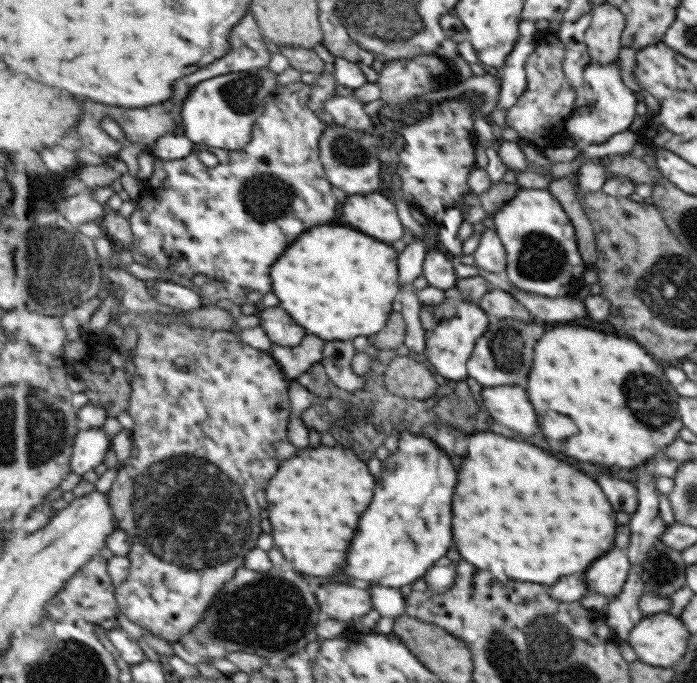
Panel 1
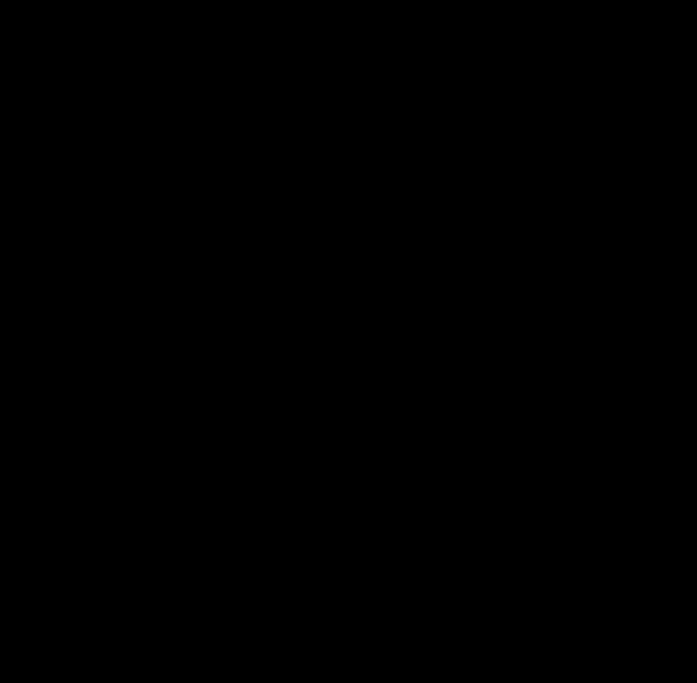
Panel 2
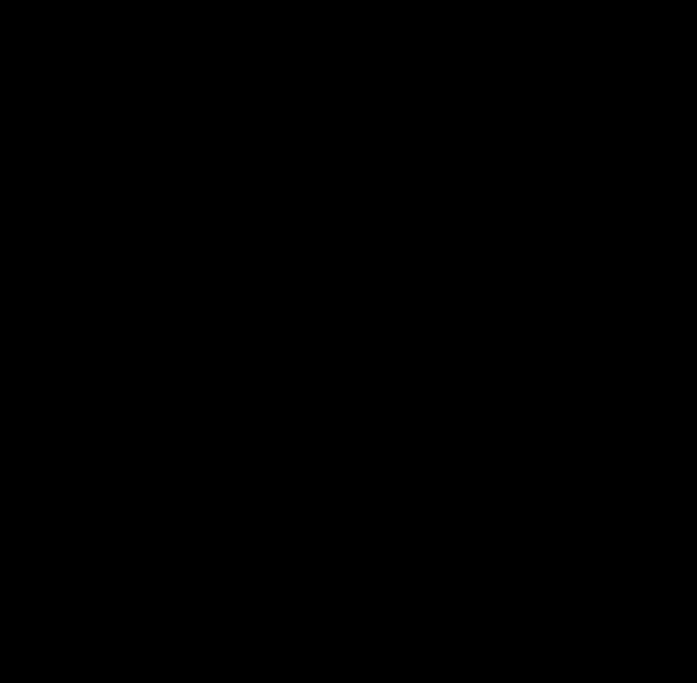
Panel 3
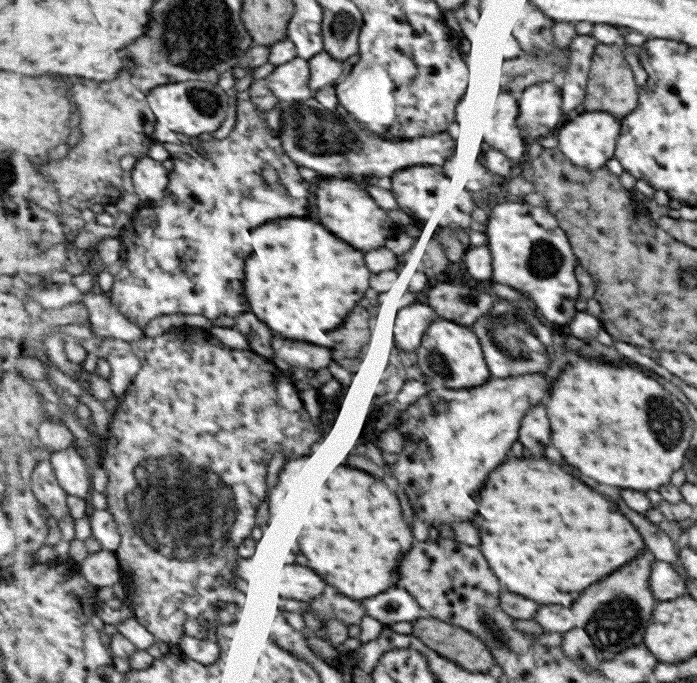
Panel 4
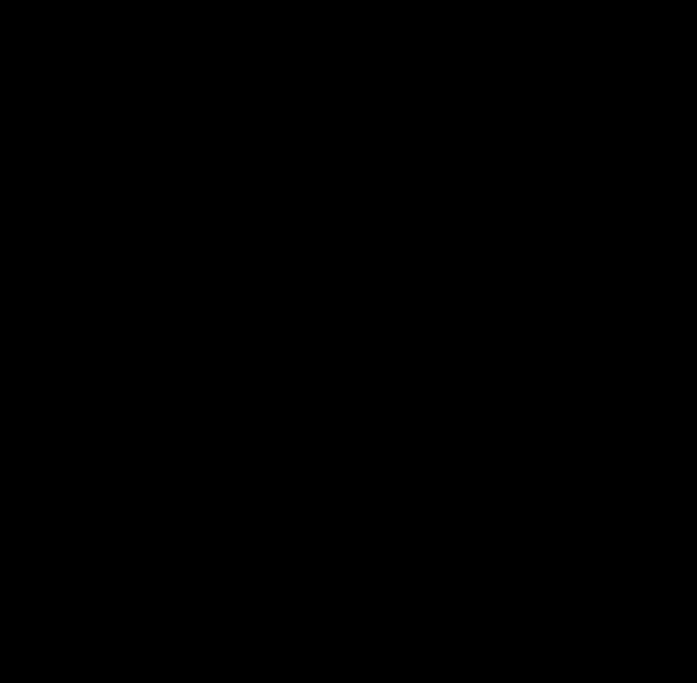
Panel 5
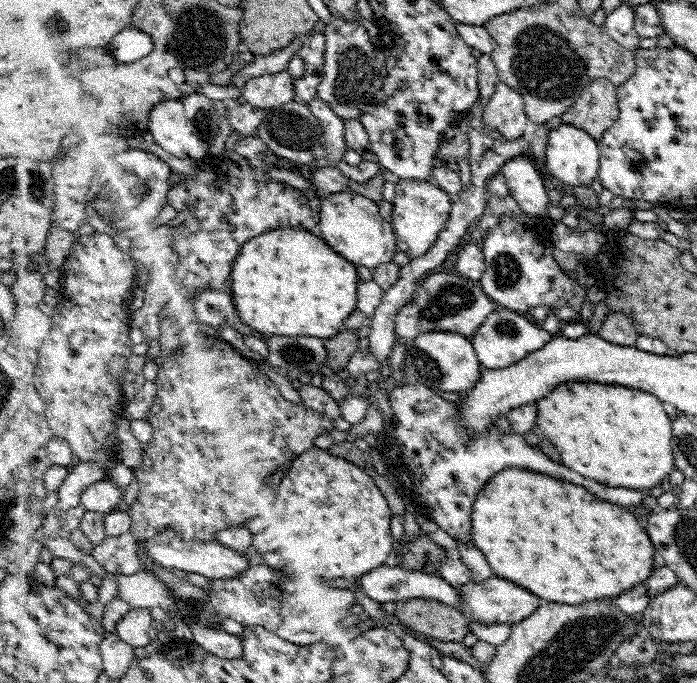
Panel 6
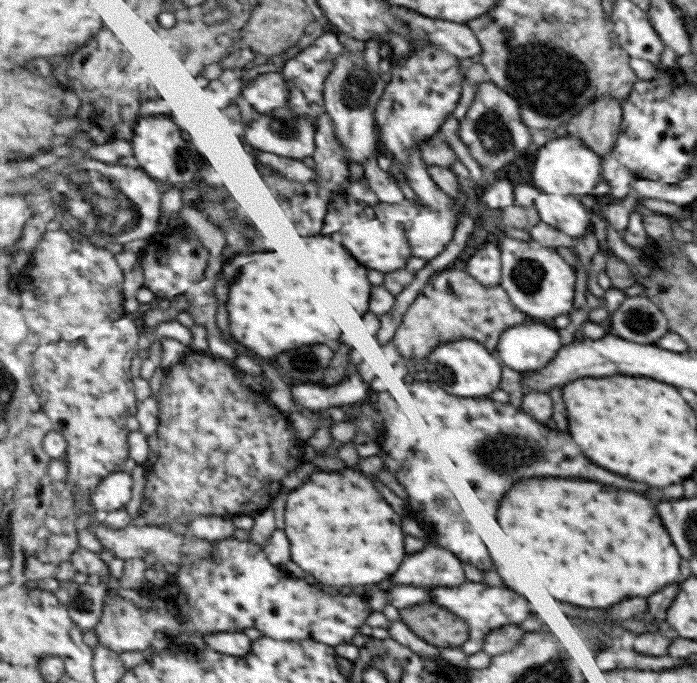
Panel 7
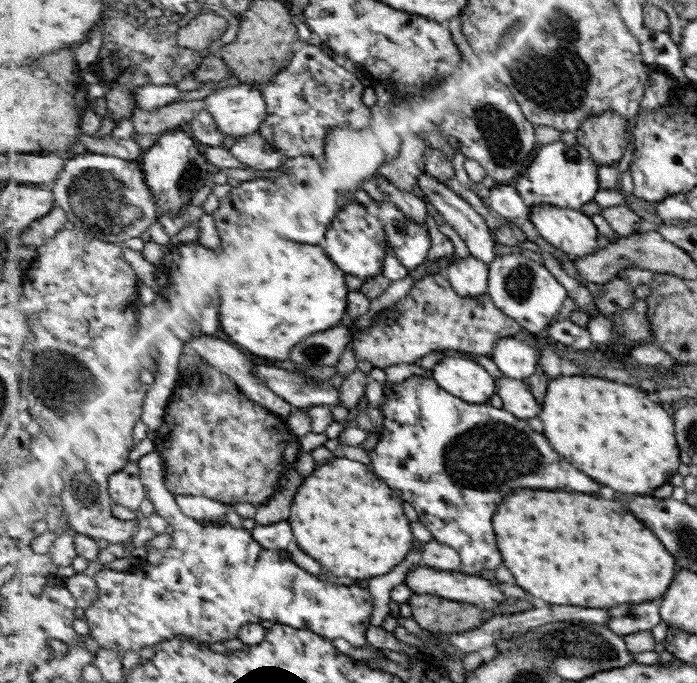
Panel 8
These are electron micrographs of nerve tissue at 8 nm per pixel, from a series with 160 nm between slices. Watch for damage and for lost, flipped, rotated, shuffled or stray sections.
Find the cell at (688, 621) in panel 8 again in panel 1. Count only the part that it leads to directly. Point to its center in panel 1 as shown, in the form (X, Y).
(661, 640)

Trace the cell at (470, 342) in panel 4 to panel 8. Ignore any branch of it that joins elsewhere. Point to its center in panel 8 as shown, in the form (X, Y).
(466, 379)

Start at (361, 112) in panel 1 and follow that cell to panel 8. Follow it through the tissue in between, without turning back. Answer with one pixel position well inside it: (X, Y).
(240, 111)

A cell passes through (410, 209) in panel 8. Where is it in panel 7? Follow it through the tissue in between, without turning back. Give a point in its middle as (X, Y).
(387, 190)

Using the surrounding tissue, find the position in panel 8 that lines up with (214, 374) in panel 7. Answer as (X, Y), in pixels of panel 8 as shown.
(218, 364)

